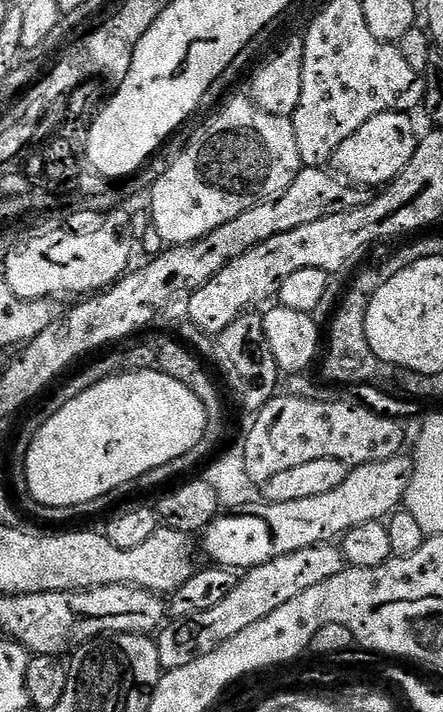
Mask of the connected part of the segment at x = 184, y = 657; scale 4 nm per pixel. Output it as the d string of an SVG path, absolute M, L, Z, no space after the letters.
M335 543L320 544L317 548L298 550L294 554L286 554L274 558L257 568L247 569L248 576L237 583L230 594L210 610L193 612L177 624L169 623L158 636L158 654L164 670L173 672L182 666L190 666L190 662L198 662L206 654L218 650L222 642L230 642L234 634L242 634L246 626L254 626L254 622L262 622L266 614L274 614L278 606L286 606L290 598L298 598L302 590L310 590L310 586L318 586L318 582L326 582L334 578L334 574L343 572L346 567L344 553Z

